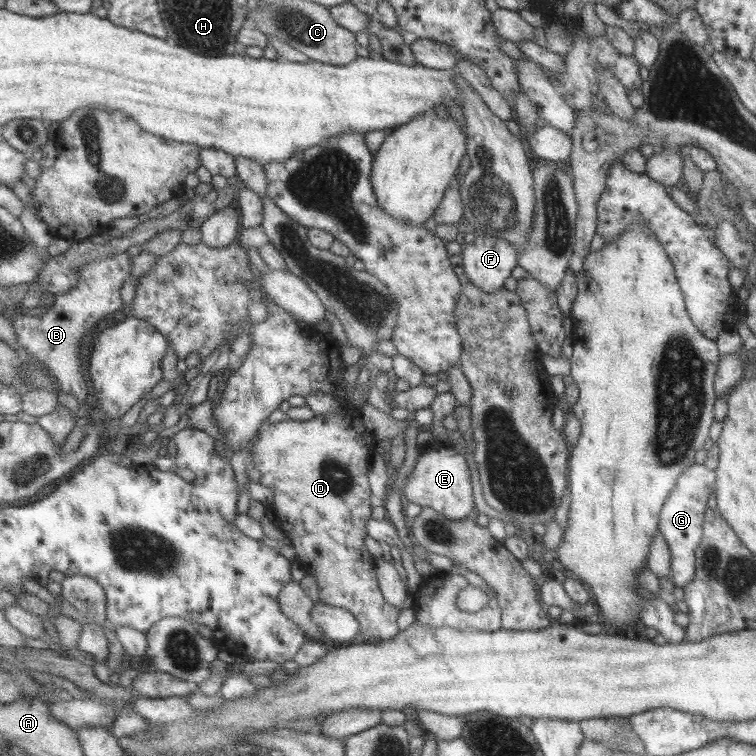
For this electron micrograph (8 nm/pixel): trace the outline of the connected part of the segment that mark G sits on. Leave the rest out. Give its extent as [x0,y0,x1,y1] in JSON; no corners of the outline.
[658,463,716,587]

